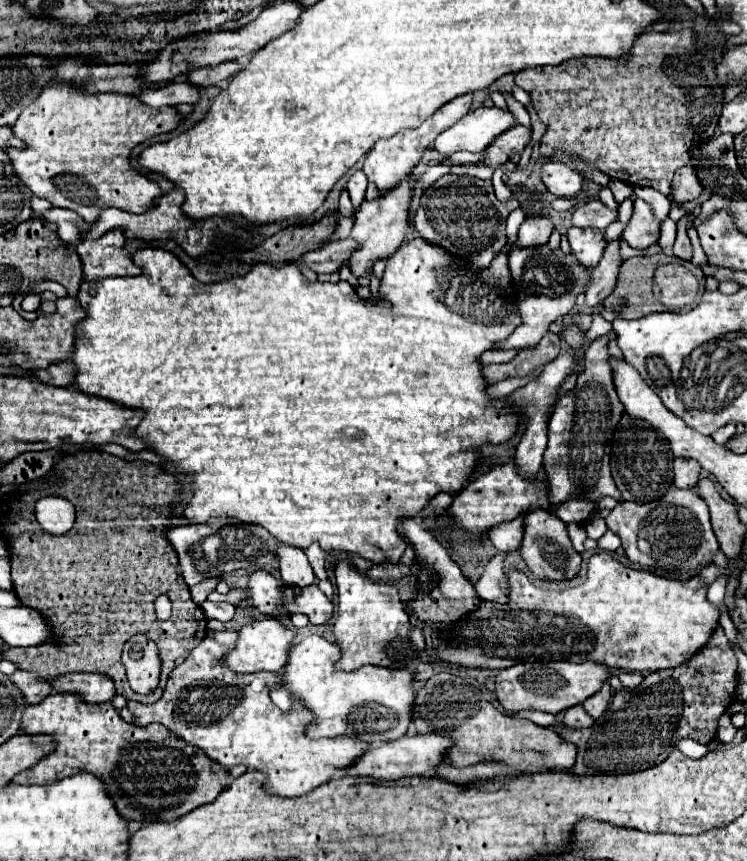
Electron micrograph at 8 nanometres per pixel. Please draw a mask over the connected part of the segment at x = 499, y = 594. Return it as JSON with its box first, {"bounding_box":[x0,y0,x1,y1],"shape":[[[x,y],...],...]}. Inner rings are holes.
{"bounding_box":[474,552,506,602],"shape":[[[498,552],[488,564],[484,574],[480,576],[480,580],[474,584],[478,596],[482,600],[494,600],[494,602],[506,602],[506,590],[504,590],[504,560],[506,560],[506,552]]]}

